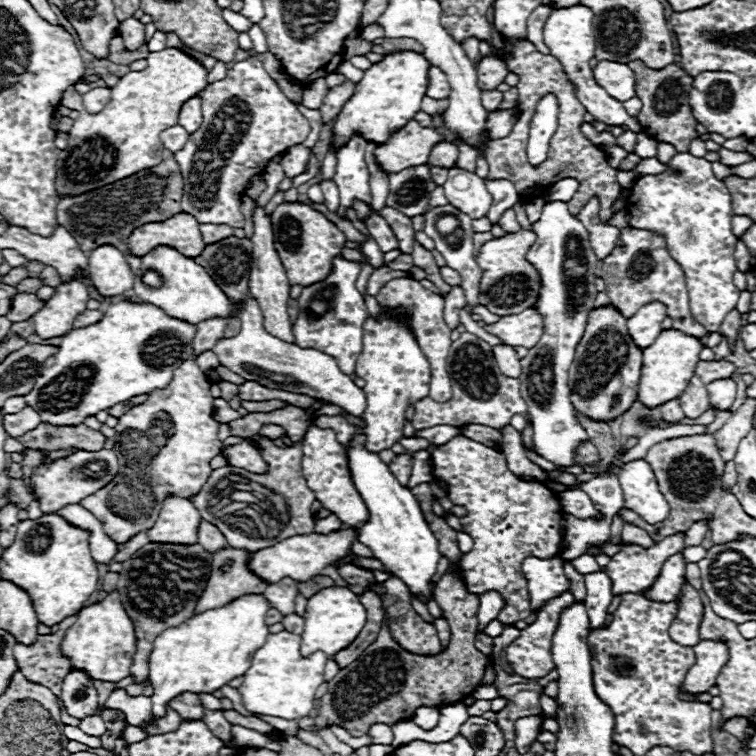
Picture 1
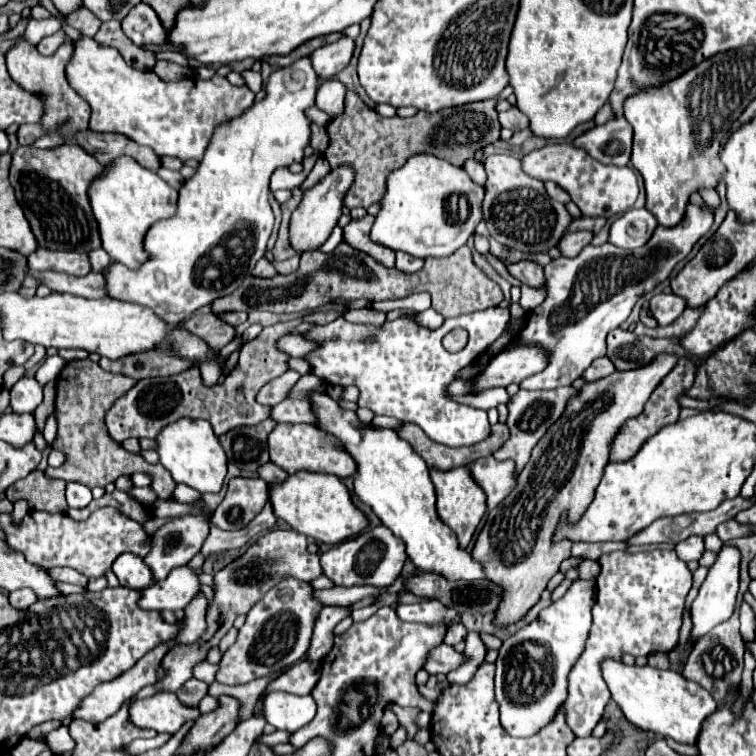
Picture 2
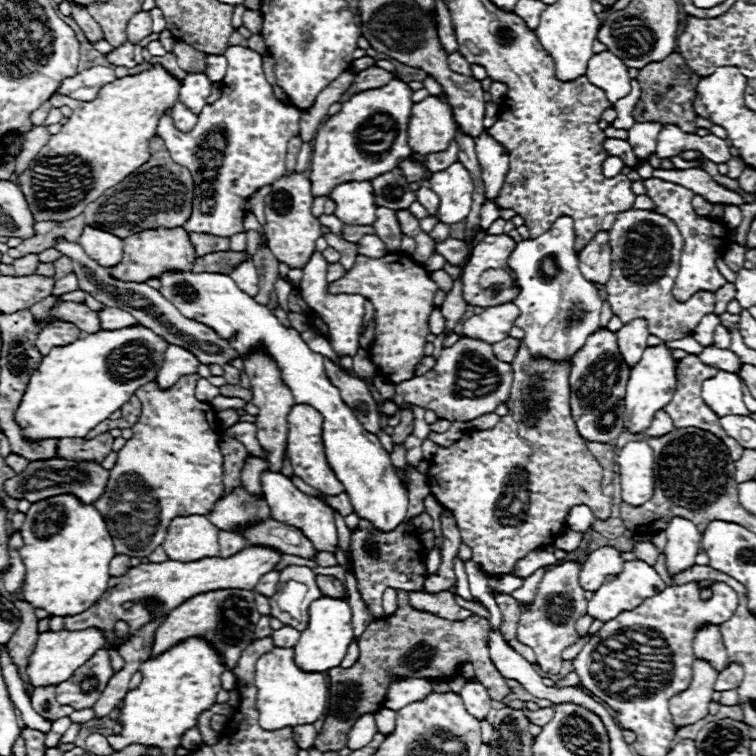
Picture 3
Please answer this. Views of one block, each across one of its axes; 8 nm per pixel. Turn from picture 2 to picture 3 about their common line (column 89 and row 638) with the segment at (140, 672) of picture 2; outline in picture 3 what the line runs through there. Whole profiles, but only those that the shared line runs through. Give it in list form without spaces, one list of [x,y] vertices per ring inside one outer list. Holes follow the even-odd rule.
[[[716,626],[702,628],[698,632],[698,636],[694,638],[692,648],[694,648],[696,658],[710,662],[718,672],[722,672],[728,666],[728,654],[726,654],[726,648],[722,644],[720,630]]]

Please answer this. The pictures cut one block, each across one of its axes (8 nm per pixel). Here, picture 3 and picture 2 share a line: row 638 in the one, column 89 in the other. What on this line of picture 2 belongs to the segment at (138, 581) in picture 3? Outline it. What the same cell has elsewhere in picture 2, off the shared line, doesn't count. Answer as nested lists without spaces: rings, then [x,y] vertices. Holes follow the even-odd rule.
[[[20,40],[6,52],[6,66],[12,80],[20,82],[20,86],[24,86],[26,90],[32,90],[34,94],[44,94],[48,98],[48,110],[44,112],[42,126],[48,130],[48,134],[52,132],[64,134],[68,142],[74,140],[76,130],[88,128],[88,118],[90,118],[88,102],[84,102],[84,98],[80,98],[76,90],[68,86],[68,80],[64,74],[64,66],[68,64],[68,58],[72,56],[72,50],[74,50],[72,42],[64,42],[52,56],[42,56],[34,44],[30,44],[28,40]],[[60,122],[68,122],[68,124],[58,128]]]

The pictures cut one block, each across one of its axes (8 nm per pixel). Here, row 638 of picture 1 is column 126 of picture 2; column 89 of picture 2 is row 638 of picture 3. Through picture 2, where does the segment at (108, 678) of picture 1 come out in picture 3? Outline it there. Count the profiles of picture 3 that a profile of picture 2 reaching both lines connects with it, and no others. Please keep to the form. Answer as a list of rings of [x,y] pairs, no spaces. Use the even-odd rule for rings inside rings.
[[[86,628],[86,630],[60,630],[60,632],[44,632],[38,636],[36,640],[36,648],[32,652],[32,656],[28,658],[28,666],[26,666],[26,676],[28,682],[34,688],[42,688],[42,686],[58,686],[60,682],[64,682],[66,678],[70,678],[70,674],[82,666],[96,650],[100,648],[110,648],[106,646],[106,640],[102,636],[100,630],[96,628]]]

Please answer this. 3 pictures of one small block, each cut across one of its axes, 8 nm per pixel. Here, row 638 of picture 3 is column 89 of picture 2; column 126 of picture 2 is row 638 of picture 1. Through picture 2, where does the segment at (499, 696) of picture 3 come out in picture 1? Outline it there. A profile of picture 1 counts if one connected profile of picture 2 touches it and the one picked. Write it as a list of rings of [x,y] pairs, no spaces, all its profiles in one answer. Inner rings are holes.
[[[446,572],[438,580],[438,606],[444,618],[450,622],[452,638],[448,648],[436,656],[416,656],[402,650],[388,632],[388,624],[382,622],[382,630],[374,644],[364,654],[340,670],[328,686],[328,692],[320,700],[316,726],[342,724],[352,736],[362,736],[372,724],[394,724],[410,720],[420,706],[444,706],[464,700],[480,686],[488,656],[474,648],[478,628],[478,596],[466,592],[464,582],[454,574]]]

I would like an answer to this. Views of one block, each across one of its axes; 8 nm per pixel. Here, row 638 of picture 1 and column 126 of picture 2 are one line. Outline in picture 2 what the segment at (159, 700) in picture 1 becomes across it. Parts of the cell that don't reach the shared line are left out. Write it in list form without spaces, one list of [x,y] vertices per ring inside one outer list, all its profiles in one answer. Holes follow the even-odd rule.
[[[130,156],[114,158],[114,162],[104,166],[102,174],[96,176],[88,188],[88,200],[98,222],[102,248],[112,260],[122,262],[128,268],[140,266],[140,262],[146,258],[144,234],[154,222],[174,214],[176,198],[178,190],[170,188],[156,172],[140,166]]]

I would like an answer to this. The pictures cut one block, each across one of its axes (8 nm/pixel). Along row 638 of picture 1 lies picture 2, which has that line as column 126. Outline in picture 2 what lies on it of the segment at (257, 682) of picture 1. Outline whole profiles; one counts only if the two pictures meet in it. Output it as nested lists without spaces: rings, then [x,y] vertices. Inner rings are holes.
[[[302,58],[288,68],[276,70],[270,76],[266,88],[268,96],[260,104],[250,106],[242,116],[216,128],[202,164],[198,166],[196,174],[180,188],[176,216],[158,220],[150,226],[144,238],[144,250],[148,254],[146,262],[136,270],[130,270],[118,262],[110,262],[102,270],[106,280],[106,294],[110,298],[136,302],[154,310],[154,314],[166,324],[178,324],[198,308],[214,302],[216,298],[232,294],[242,284],[242,280],[250,276],[256,262],[266,252],[266,242],[274,224],[274,214],[268,204],[270,176],[278,166],[302,162],[304,146],[310,142],[310,120],[306,118],[304,110],[314,106],[318,76],[312,70],[308,58]]]

